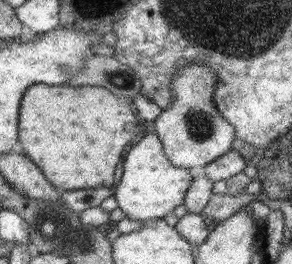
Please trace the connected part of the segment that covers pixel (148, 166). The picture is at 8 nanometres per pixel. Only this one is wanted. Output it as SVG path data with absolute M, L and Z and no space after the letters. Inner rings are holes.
M149 133L126 155L124 177L118 189L114 189L116 193L113 192L112 200L116 207L132 220L145 223L148 223L148 219L163 220L168 213L184 204L184 195L189 191L190 183L193 181L192 175L189 169L175 166L168 155L164 155L165 149L162 149L162 144L161 138Z

